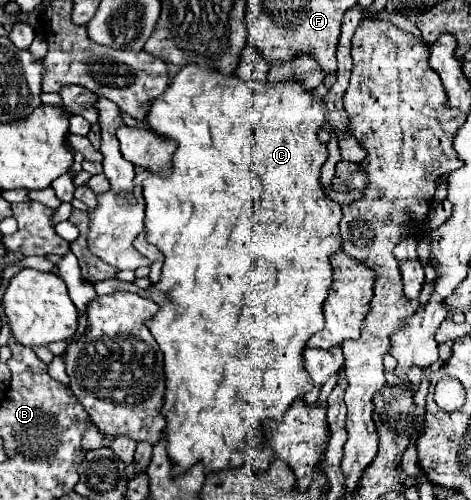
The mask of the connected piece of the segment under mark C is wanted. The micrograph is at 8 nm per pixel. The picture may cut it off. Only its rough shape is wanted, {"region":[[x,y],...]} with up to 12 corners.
{"region":[[186,65],[146,121],[172,477],[274,461],[342,209],[324,103]]}

